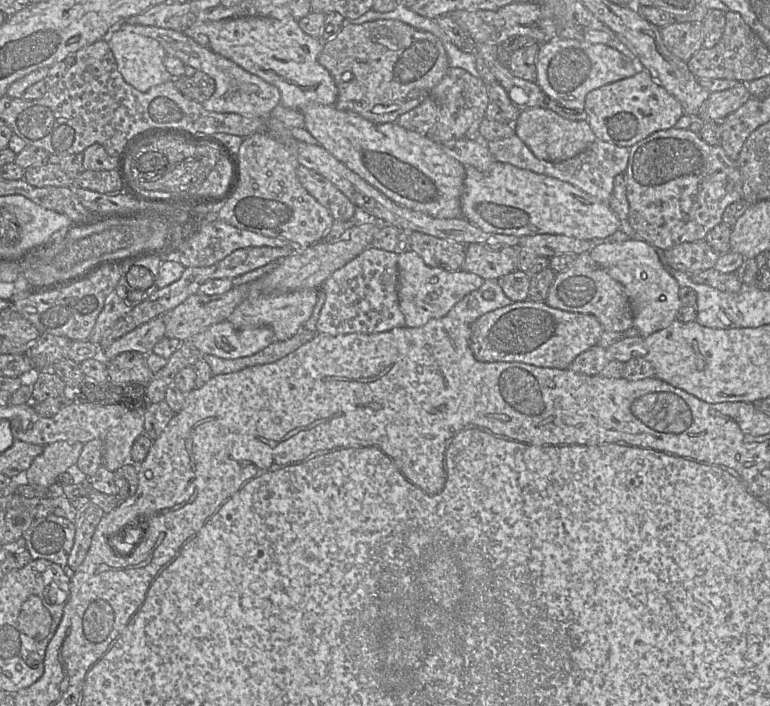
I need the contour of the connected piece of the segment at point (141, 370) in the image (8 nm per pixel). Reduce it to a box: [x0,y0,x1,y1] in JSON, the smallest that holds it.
[106,351,154,385]

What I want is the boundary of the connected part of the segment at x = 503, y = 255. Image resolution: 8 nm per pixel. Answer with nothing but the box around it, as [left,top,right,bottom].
[461,243,520,280]

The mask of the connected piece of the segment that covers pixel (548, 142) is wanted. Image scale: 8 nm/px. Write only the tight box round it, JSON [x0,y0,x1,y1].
[513,107,597,162]

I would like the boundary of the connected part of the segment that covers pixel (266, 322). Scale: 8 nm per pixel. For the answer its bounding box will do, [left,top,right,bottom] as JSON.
[227,289,318,341]

